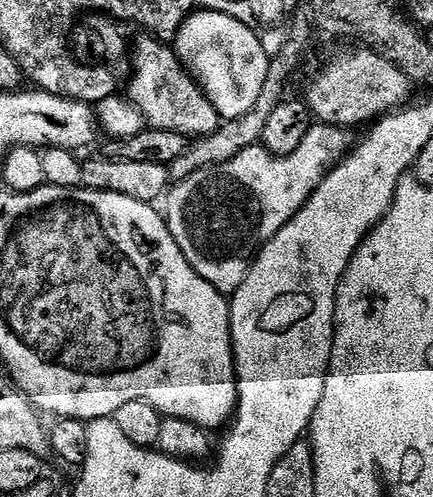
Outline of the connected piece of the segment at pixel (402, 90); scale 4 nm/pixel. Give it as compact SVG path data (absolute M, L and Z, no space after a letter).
M349 47L352 47L349 51L338 52L309 81L306 102L309 111L319 122L345 129L363 128L405 106L413 98L414 84L406 77L406 73L402 73L402 69L398 69L398 65L390 65L386 57L378 57L378 53L374 53L369 47Z

